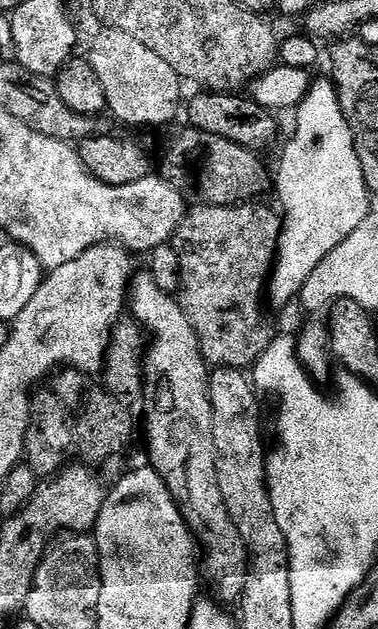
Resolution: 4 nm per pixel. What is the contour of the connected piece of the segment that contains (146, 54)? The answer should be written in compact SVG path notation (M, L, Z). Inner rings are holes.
M102 29L102 34L97 34L93 38L93 43L89 46L87 57L91 68L95 68L95 72L99 75L99 84L103 84L103 96L108 113L114 119L118 118L121 122L126 122L129 126L165 126L177 114L177 109L182 109L183 98L181 102L181 86L183 80L175 72L175 68L171 68L171 64L167 64L167 60L163 60L157 53L151 52L151 48L147 48L147 44L143 44L140 40L135 40L135 36L131 36L122 30Z

